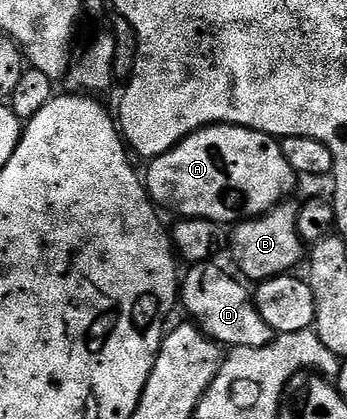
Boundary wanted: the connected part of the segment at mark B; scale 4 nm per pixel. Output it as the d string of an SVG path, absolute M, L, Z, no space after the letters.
M287 200L273 206L267 214L261 214L259 218L248 218L237 223L229 231L228 254L234 257L239 270L237 273L243 279L251 278L251 283L257 284L297 271L296 268L301 262L303 265L304 243L298 231L298 208L297 201Z

